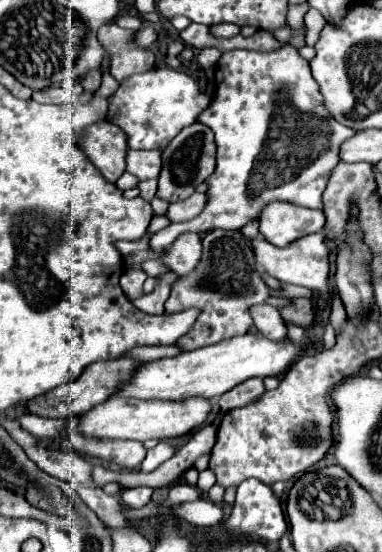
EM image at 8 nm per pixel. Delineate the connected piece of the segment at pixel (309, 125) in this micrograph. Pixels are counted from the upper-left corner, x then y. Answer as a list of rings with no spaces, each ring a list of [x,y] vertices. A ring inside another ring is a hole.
[[[283,45],[279,51],[271,51],[271,53],[259,53],[259,51],[243,51],[243,49],[233,49],[233,51],[227,51],[221,55],[221,59],[217,61],[215,65],[215,97],[211,101],[211,105],[207,109],[203,109],[197,117],[199,123],[207,125],[213,133],[215,133],[215,143],[217,143],[217,167],[215,167],[215,173],[205,181],[209,185],[207,189],[207,205],[205,209],[199,213],[199,217],[187,221],[187,223],[171,223],[169,227],[157,231],[149,245],[153,251],[157,251],[159,255],[169,249],[171,241],[175,241],[175,237],[179,237],[179,233],[183,231],[197,231],[197,233],[207,233],[207,231],[213,231],[213,229],[241,229],[247,221],[251,221],[251,217],[259,217],[259,211],[263,205],[271,203],[271,201],[289,201],[289,203],[295,203],[295,205],[303,205],[303,207],[311,207],[311,209],[321,209],[321,193],[327,185],[327,177],[331,173],[331,169],[339,163],[339,145],[351,137],[355,131],[353,129],[347,129],[345,125],[339,125],[333,117],[329,117],[329,113],[325,111],[323,107],[323,97],[319,93],[319,85],[315,83],[315,79],[311,79],[311,69],[309,69],[309,63],[297,53],[297,49],[293,45]]]

